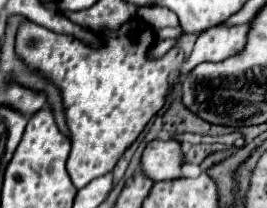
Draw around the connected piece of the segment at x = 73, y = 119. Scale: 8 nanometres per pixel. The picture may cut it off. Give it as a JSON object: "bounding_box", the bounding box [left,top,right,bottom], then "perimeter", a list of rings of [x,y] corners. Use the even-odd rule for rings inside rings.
{"bounding_box":[16,18,250,188],"perimeter":[[[132,18],[118,32],[104,32],[98,50],[84,46],[74,36],[56,34],[26,20],[16,36],[16,52],[28,66],[48,76],[62,90],[66,120],[72,132],[72,152],[68,158],[68,174],[76,188],[84,188],[94,178],[108,174],[122,152],[138,138],[148,120],[162,108],[168,94],[170,72],[190,72],[198,62],[220,62],[242,50],[246,30],[250,26],[214,26],[202,32],[196,40],[192,56],[184,60],[178,48],[172,48],[160,60],[150,60],[148,50],[154,44],[152,28],[138,18]]]}

